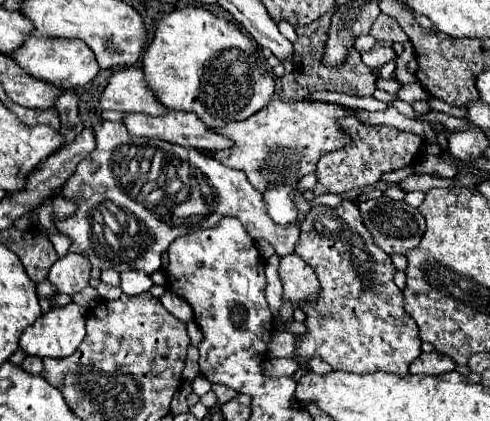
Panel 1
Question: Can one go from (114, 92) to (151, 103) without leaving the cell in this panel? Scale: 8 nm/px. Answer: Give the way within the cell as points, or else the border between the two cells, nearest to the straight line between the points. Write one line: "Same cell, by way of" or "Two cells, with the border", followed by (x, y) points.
Same cell, by way of (132, 97)

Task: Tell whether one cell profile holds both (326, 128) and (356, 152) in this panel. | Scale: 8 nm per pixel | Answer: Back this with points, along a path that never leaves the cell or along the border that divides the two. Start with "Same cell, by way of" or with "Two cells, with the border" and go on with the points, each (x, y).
Two cells, with the border (315, 173), (317, 163), (322, 156), (350, 145), (352, 139), (349, 137), (348, 132), (340, 126), (340, 119), (341, 117), (353, 115)

